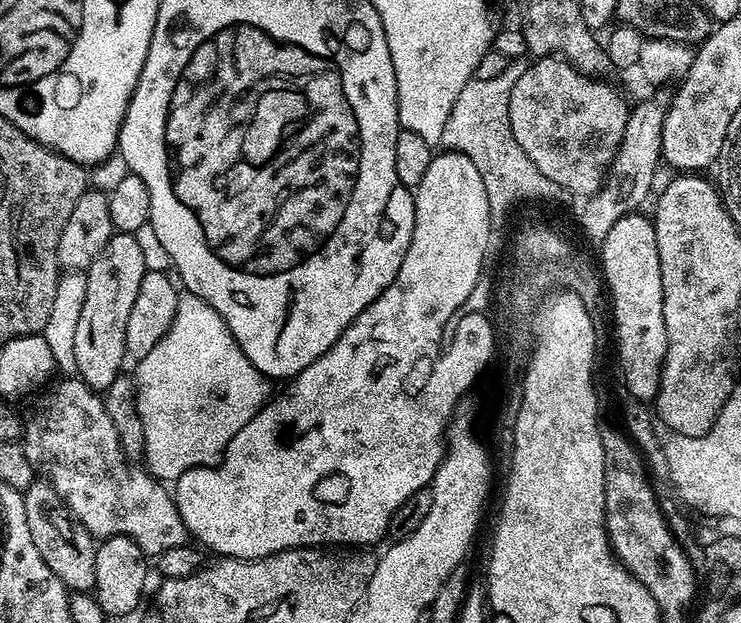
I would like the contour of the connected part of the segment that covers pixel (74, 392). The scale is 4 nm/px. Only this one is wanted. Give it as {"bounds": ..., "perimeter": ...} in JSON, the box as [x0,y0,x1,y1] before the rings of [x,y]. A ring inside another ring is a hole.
{"bounds":[22,378,189,558],"perimeter":[[[79,378],[58,380],[49,383],[31,401],[32,409],[22,416],[22,447],[26,458],[36,465],[37,473],[54,486],[58,498],[62,498],[64,505],[72,511],[72,517],[93,538],[128,536],[138,542],[144,555],[149,558],[184,546],[189,539],[188,527],[182,522],[182,514],[178,514],[173,493],[169,489],[167,492],[164,489],[167,487],[147,467],[133,462],[124,453],[118,442],[118,430],[114,430],[114,422],[110,422],[110,414],[106,414],[103,399]]]}

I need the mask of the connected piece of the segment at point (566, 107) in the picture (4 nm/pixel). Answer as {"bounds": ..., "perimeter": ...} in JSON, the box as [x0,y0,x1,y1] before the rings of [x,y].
{"bounds":[509,56,629,198],"perimeter":[[[541,56],[529,63],[528,69],[514,82],[510,92],[509,116],[510,127],[514,138],[522,150],[526,150],[526,158],[550,178],[550,182],[558,182],[565,193],[573,192],[579,198],[594,195],[609,175],[612,159],[624,137],[628,114],[629,101],[620,97],[616,88],[608,85],[604,78],[587,76],[574,66],[570,66],[558,56]]]}

